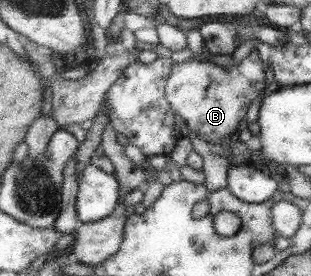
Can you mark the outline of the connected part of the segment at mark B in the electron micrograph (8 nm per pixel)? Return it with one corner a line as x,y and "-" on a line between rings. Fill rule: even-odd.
257,47
246,57
232,61
228,66
221,67
209,60
188,59
182,63
169,64
167,81
163,89
168,109
180,115
188,133
200,137
209,144
220,143
228,139
228,161
230,166
243,164
254,151
238,140
238,123
244,119
244,114
251,101
260,97
264,89
264,65

